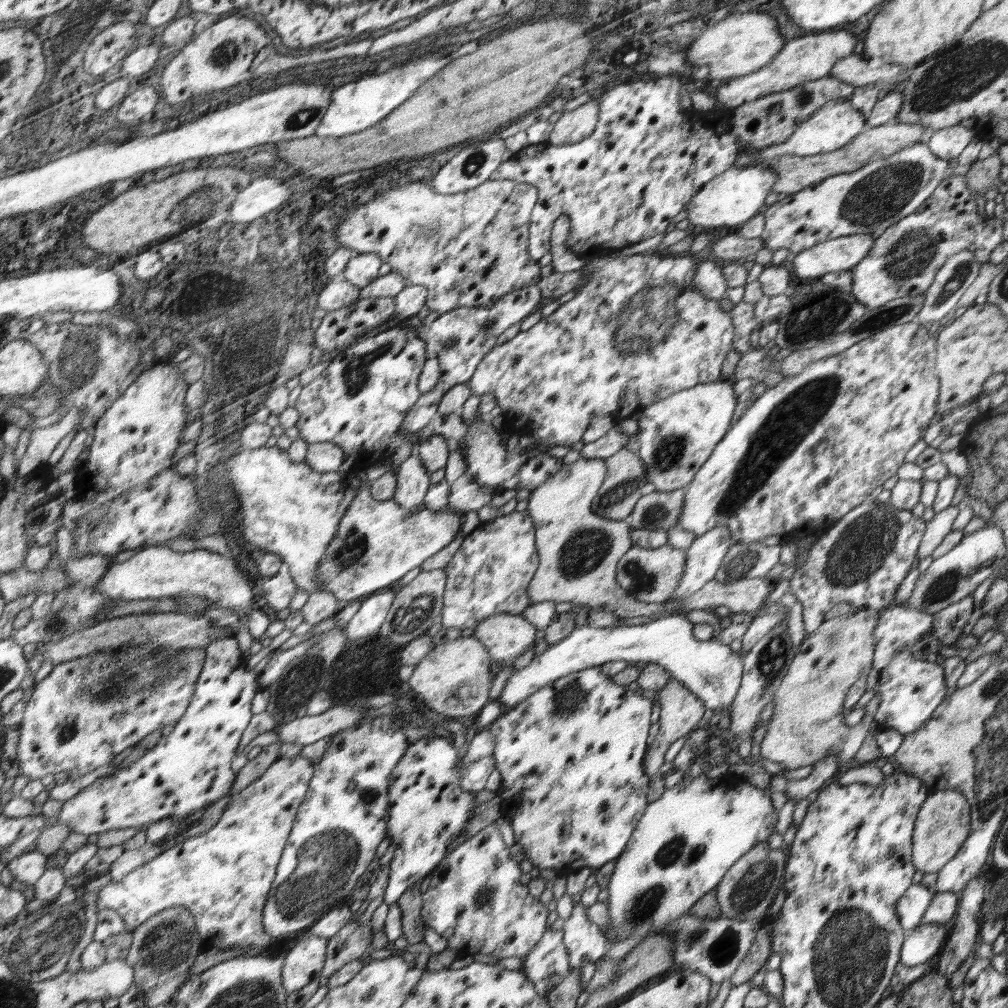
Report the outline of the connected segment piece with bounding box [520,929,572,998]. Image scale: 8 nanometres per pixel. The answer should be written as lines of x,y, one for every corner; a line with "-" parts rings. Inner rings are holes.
548,930
539,944
523,957
521,969
544,998
572,970
568,950
563,943
563,930

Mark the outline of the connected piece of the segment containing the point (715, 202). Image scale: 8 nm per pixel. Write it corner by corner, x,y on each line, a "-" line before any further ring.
732,166
726,173
710,181
688,202
687,218
692,226
708,228
729,227
736,230
736,224
750,221
767,205
764,199
771,193
777,179
775,170
763,166

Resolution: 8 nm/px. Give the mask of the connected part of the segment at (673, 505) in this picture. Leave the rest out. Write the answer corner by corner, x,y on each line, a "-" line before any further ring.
686,488
672,492
653,491
642,495
625,522
631,528
668,531
683,516

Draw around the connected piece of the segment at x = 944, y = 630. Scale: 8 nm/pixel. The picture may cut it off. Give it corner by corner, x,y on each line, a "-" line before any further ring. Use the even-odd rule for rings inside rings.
973,597
963,598
934,614
932,636
944,645
956,644
974,610

